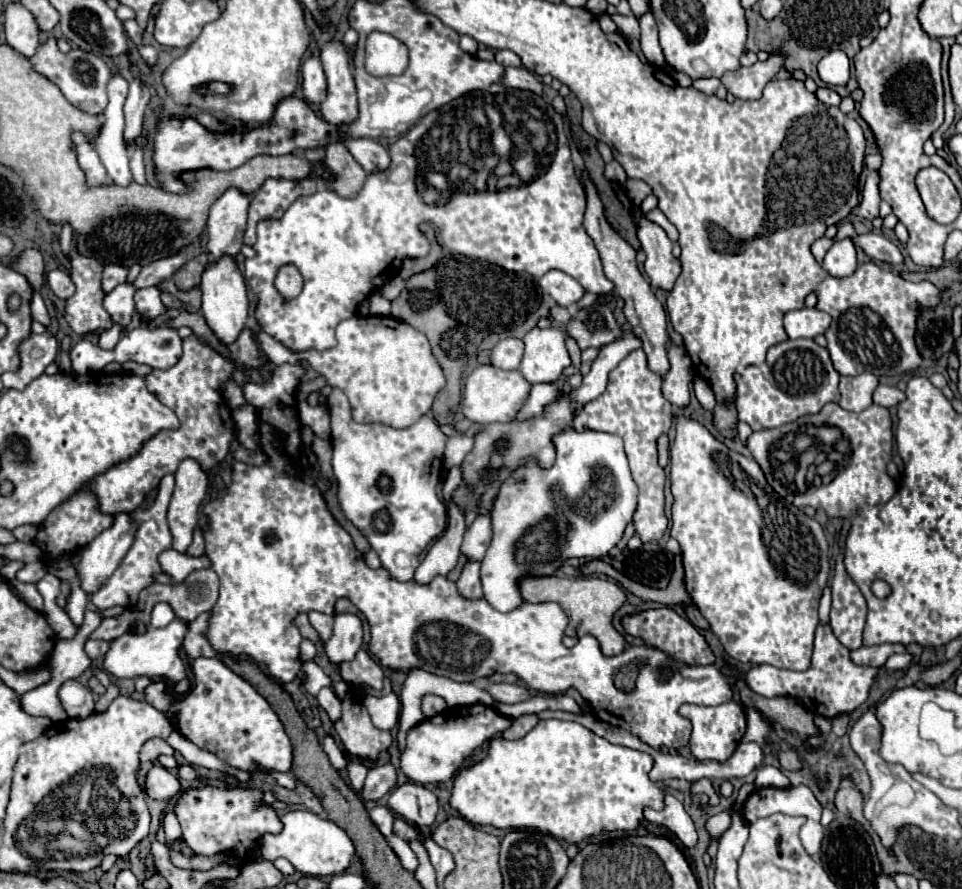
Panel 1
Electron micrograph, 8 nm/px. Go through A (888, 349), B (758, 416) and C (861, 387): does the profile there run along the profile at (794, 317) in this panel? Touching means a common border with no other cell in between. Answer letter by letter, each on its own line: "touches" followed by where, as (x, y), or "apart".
A: touches (827, 314)
B: touches (800, 338)
C: apart

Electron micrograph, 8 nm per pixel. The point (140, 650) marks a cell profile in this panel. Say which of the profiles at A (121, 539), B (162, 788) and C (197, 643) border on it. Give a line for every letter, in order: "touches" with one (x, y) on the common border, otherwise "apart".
A: apart
B: apart
C: touches (182, 641)

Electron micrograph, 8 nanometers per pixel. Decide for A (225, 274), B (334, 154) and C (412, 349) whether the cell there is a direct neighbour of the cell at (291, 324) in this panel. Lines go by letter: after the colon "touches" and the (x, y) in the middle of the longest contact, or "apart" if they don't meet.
A: touches (245, 281)
B: touches (348, 197)
C: touches (312, 348)

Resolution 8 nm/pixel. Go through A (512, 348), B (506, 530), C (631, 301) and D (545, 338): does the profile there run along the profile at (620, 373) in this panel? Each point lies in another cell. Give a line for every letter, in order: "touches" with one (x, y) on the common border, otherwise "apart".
A: apart
B: touches (622, 443)
C: touches (648, 366)
D: apart

